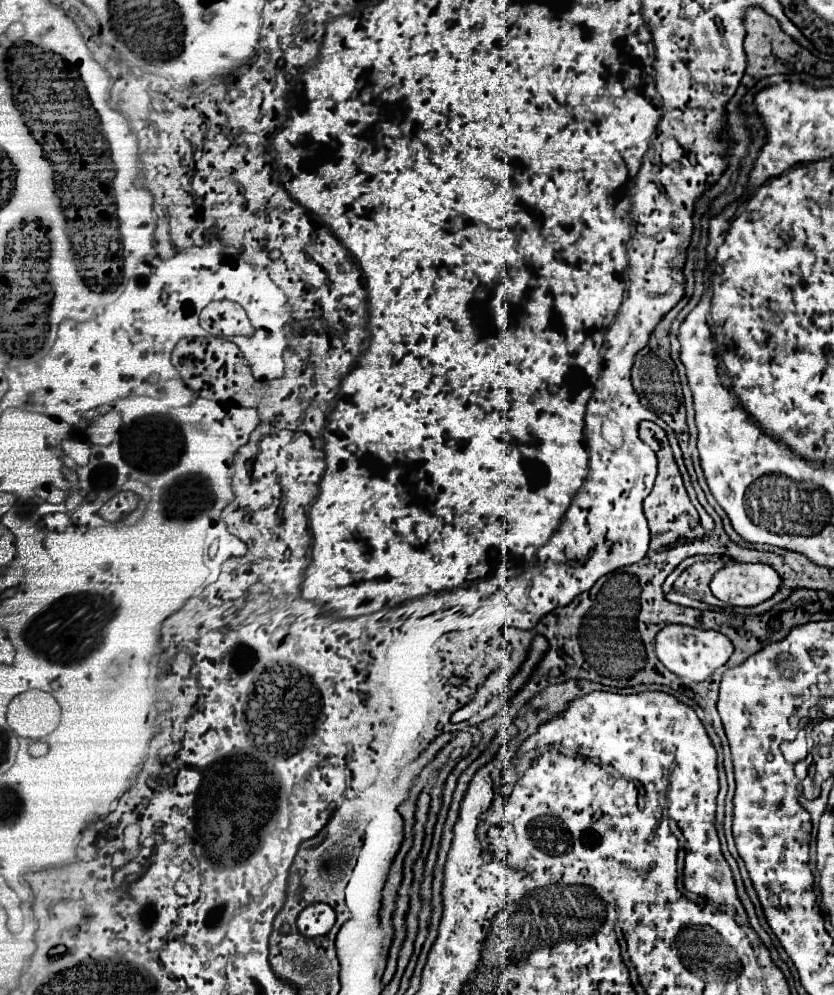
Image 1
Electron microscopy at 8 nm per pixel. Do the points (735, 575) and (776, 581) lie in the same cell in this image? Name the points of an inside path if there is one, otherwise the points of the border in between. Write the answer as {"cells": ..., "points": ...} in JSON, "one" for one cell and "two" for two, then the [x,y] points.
{"cells":"one","points":[[735,576]]}

